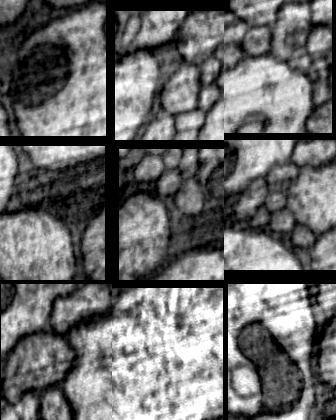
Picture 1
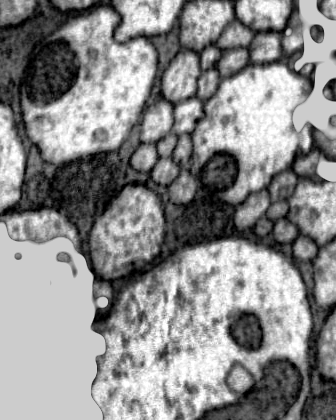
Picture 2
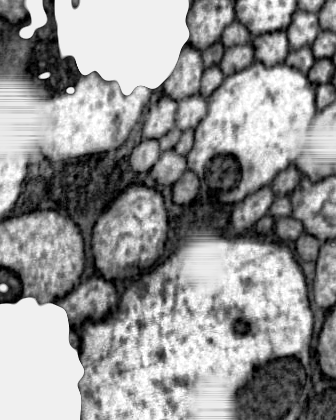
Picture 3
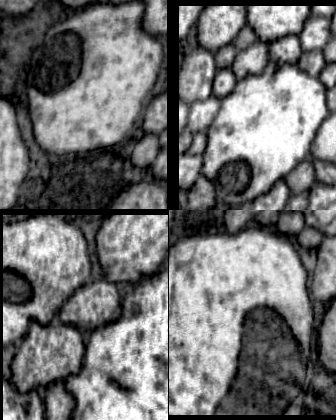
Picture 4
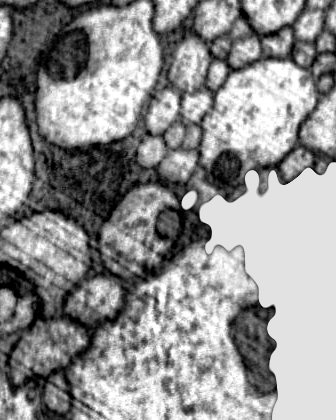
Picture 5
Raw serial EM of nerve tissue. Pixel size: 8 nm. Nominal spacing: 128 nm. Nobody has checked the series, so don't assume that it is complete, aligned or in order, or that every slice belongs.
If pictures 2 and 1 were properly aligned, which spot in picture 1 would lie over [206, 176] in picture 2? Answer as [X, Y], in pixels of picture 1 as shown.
[213, 185]

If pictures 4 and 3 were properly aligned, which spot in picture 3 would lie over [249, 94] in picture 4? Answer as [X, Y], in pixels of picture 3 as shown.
[239, 89]

